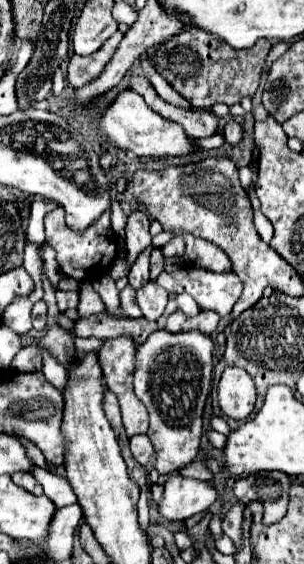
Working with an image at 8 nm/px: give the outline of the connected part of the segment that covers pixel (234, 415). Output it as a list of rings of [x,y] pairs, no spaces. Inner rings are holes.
[[[237,367],[223,371],[217,387],[221,411],[231,419],[245,419],[253,411],[256,388],[253,379]]]

